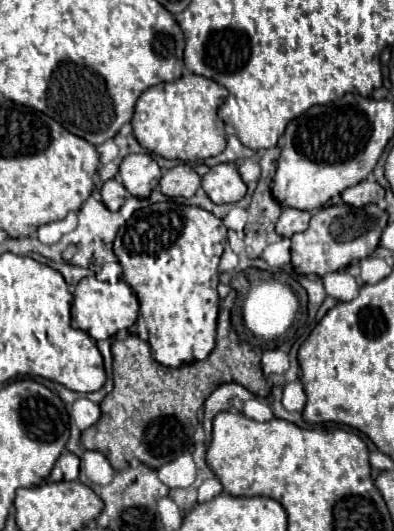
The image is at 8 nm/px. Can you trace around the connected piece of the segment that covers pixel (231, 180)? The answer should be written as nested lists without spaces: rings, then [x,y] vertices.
[[[217,164],[217,166],[213,166],[201,178],[201,188],[205,190],[205,194],[215,204],[235,204],[247,192],[245,182],[241,180],[239,172],[231,164]]]

